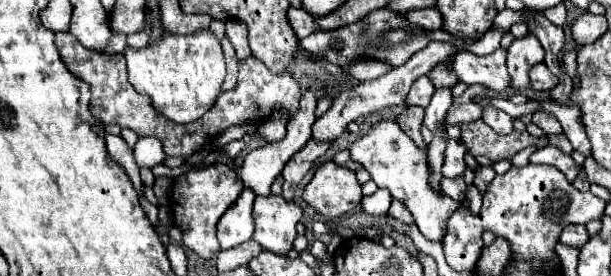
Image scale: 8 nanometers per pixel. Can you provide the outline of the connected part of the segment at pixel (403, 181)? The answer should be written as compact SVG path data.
M382 120L376 126L372 126L366 136L350 144L350 156L354 162L360 162L366 168L366 172L378 184L378 188L386 188L394 200L400 200L412 212L416 226L428 240L442 242L442 238L446 236L446 222L460 208L460 204L448 196L438 196L434 194L434 190L430 190L430 186L426 184L426 150L418 148L400 130L396 120Z

